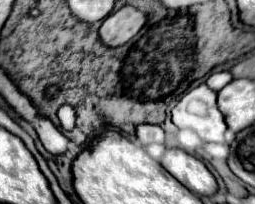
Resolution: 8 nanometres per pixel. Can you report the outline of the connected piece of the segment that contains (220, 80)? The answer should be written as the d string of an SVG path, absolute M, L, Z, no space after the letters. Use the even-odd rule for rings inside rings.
M214 72L214 74L206 80L206 84L208 84L214 92L218 92L218 90L222 90L230 80L232 80L232 74L230 74L230 72Z

